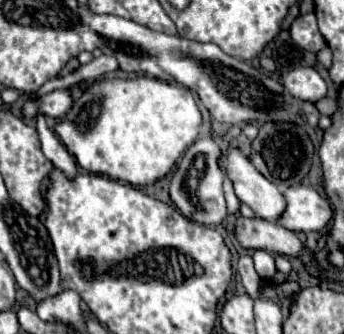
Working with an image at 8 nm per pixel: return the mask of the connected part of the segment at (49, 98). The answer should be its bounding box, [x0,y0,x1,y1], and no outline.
[22,89,72,119]

